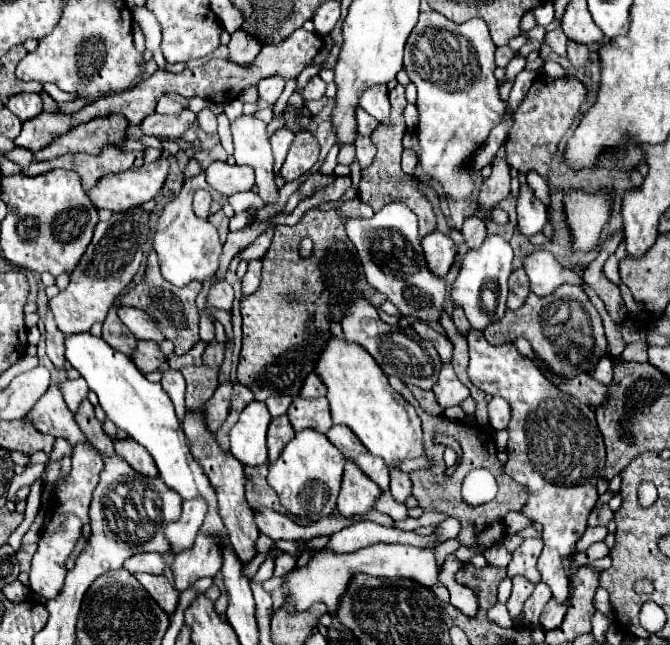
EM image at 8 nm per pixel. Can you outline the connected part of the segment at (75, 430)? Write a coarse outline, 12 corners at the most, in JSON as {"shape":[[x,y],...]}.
{"shape":[[57,381],[33,407],[35,429],[71,445],[87,441]]}

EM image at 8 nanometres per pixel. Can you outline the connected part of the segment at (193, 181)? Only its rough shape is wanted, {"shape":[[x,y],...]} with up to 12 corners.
{"shape":[[185,181],[157,223],[161,275],[175,287],[203,283],[219,267],[223,243],[195,217]]}

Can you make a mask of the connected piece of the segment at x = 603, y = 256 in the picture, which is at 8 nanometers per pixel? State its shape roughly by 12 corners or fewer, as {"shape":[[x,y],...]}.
{"shape":[[613,235],[583,273],[617,325],[627,319],[619,287],[601,275],[623,235]]}

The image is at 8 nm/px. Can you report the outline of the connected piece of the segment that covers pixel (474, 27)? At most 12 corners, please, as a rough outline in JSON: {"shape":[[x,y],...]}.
{"shape":[[427,11],[405,45],[419,169],[471,197],[501,121],[487,23]]}

